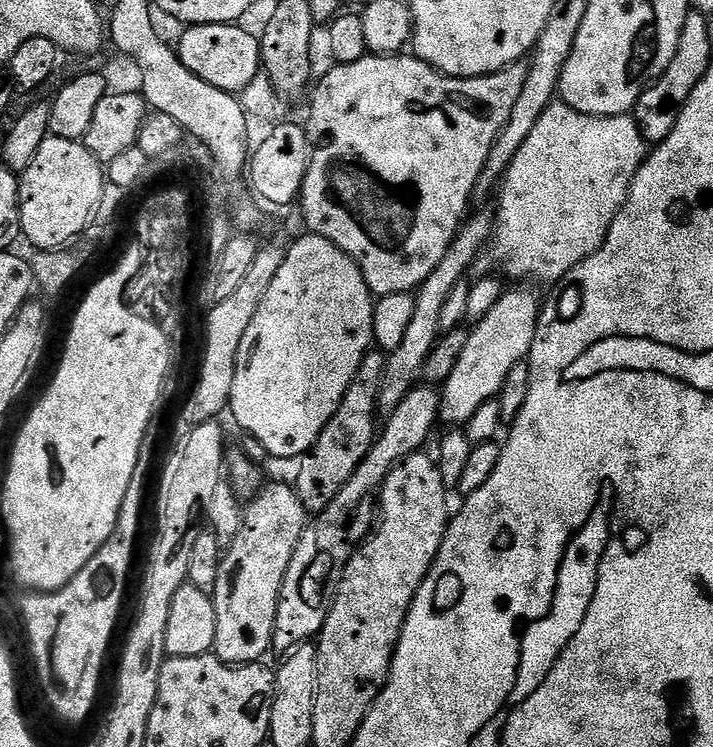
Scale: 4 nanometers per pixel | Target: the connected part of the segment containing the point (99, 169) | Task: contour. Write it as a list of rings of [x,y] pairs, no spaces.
[[[48,135],[38,146],[38,154],[34,154],[34,162],[26,166],[26,170],[19,173],[20,178],[20,230],[23,239],[33,244],[33,249],[47,250],[63,248],[72,243],[80,231],[88,224],[93,210],[102,198],[102,190],[106,183],[106,172],[99,160],[90,154],[90,150],[83,142],[67,140]]]

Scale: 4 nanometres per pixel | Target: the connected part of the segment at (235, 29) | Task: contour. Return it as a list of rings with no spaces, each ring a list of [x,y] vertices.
[[[194,24],[183,29],[178,43],[180,60],[202,82],[210,82],[223,92],[243,93],[244,88],[261,75],[260,42],[257,33],[235,24]]]

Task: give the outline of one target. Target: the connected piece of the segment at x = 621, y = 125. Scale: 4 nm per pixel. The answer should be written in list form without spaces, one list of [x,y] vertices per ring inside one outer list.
[[[554,102],[545,110],[542,118],[538,118],[538,126],[534,126],[534,130],[530,130],[530,138],[526,138],[526,142],[522,142],[522,150],[518,150],[514,162],[508,167],[508,172],[504,175],[502,187],[498,192],[500,205],[494,208],[494,239],[490,244],[490,252],[492,248],[492,260],[494,263],[500,264],[501,270],[499,269],[499,271],[509,281],[512,279],[512,282],[528,282],[531,281],[528,280],[531,276],[537,280],[537,282],[535,281],[537,285],[552,284],[555,280],[562,279],[563,276],[565,279],[583,260],[590,258],[590,254],[598,251],[602,246],[602,242],[606,242],[606,234],[610,230],[618,210],[626,202],[632,179],[638,174],[640,167],[644,165],[649,151],[650,145],[645,140],[640,132],[640,127],[637,126],[635,119],[631,115],[591,116],[590,114],[582,114],[578,110],[574,110],[569,104]]]

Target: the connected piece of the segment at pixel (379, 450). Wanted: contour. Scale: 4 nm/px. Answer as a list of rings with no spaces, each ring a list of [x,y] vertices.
[[[417,386],[398,402],[398,406],[393,412],[387,413],[385,422],[379,429],[376,437],[376,443],[366,454],[366,458],[354,470],[350,482],[338,490],[338,498],[326,506],[326,510],[315,517],[316,520],[307,525],[294,550],[294,558],[290,558],[290,566],[286,570],[286,578],[282,582],[280,591],[280,601],[278,602],[278,614],[276,615],[276,625],[272,635],[272,648],[280,651],[281,654],[287,654],[299,644],[307,644],[313,638],[319,637],[320,631],[324,628],[324,623],[328,617],[328,611],[336,601],[336,590],[340,586],[340,578],[344,575],[344,568],[350,559],[350,550],[364,543],[368,539],[374,528],[374,517],[378,512],[378,497],[381,488],[384,487],[386,478],[392,472],[393,468],[404,460],[407,456],[417,455],[420,448],[432,436],[436,424],[440,420],[440,392],[432,386]]]

